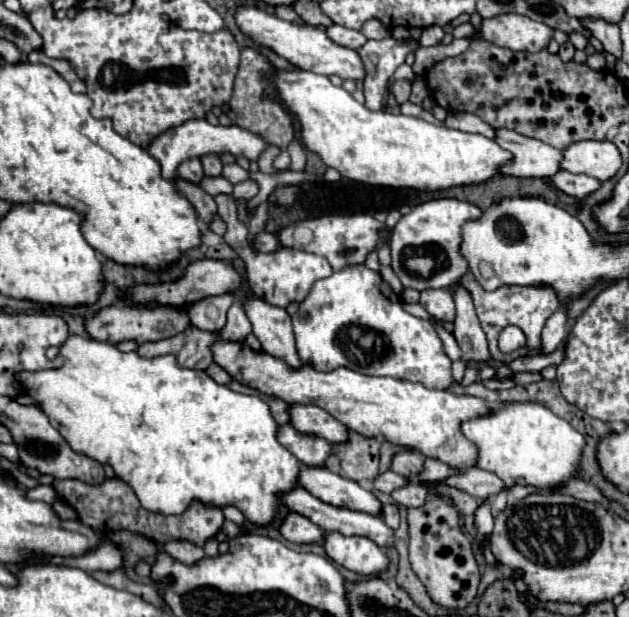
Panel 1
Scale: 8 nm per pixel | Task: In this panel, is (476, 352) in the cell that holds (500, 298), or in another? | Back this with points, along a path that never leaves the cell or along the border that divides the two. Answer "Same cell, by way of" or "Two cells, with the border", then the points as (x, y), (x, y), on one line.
Two cells, with the border (456, 285), (465, 287), (473, 298), (479, 323), (488, 341), (490, 358)

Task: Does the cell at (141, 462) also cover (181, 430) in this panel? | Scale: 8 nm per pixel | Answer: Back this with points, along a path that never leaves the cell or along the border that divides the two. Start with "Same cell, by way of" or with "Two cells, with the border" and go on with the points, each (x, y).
Same cell, by way of (153, 439)

